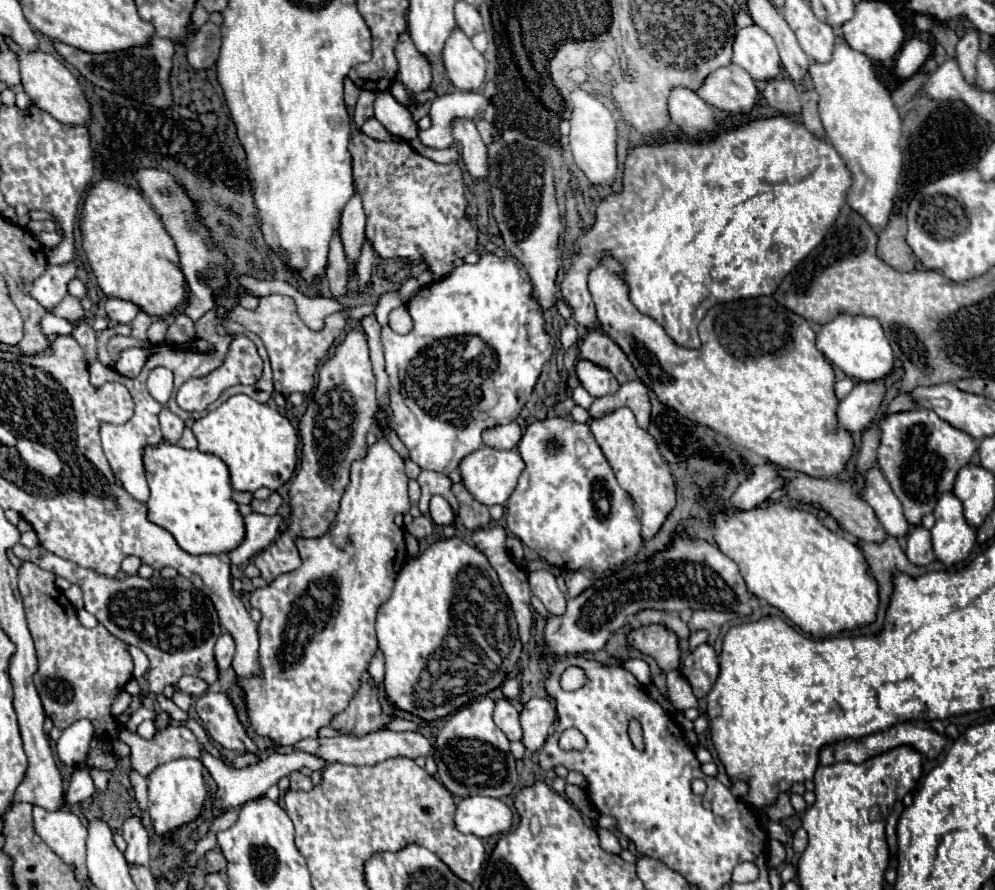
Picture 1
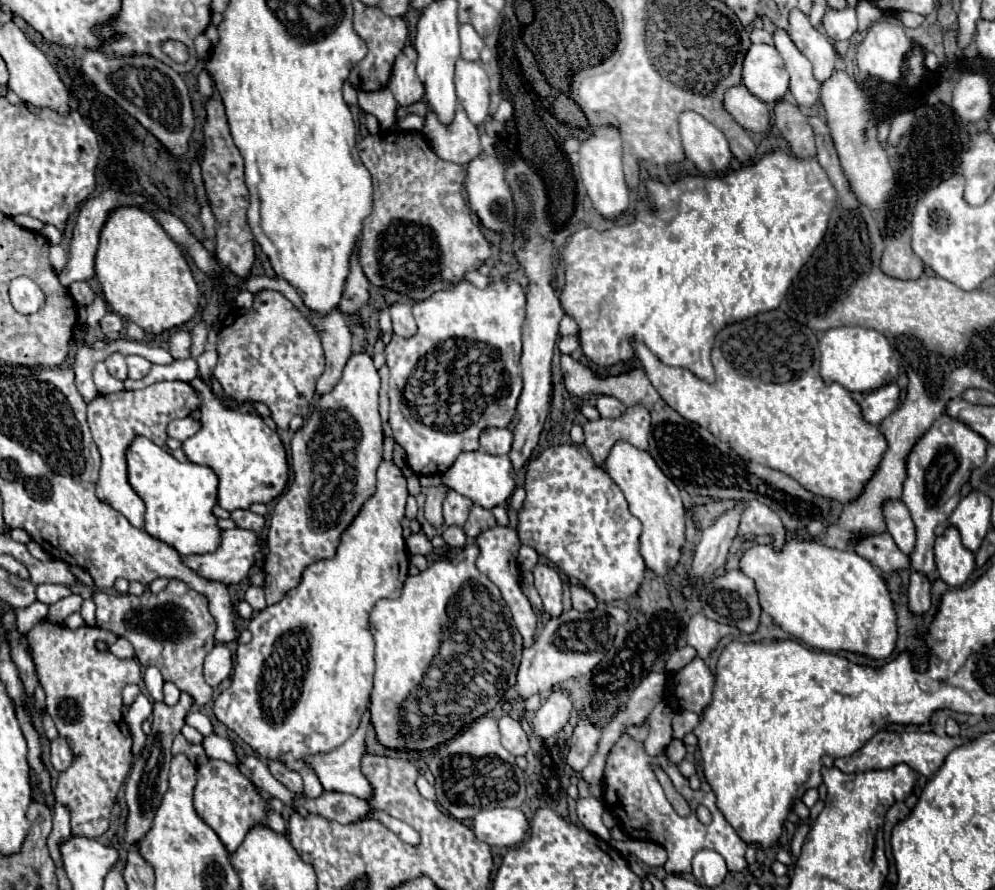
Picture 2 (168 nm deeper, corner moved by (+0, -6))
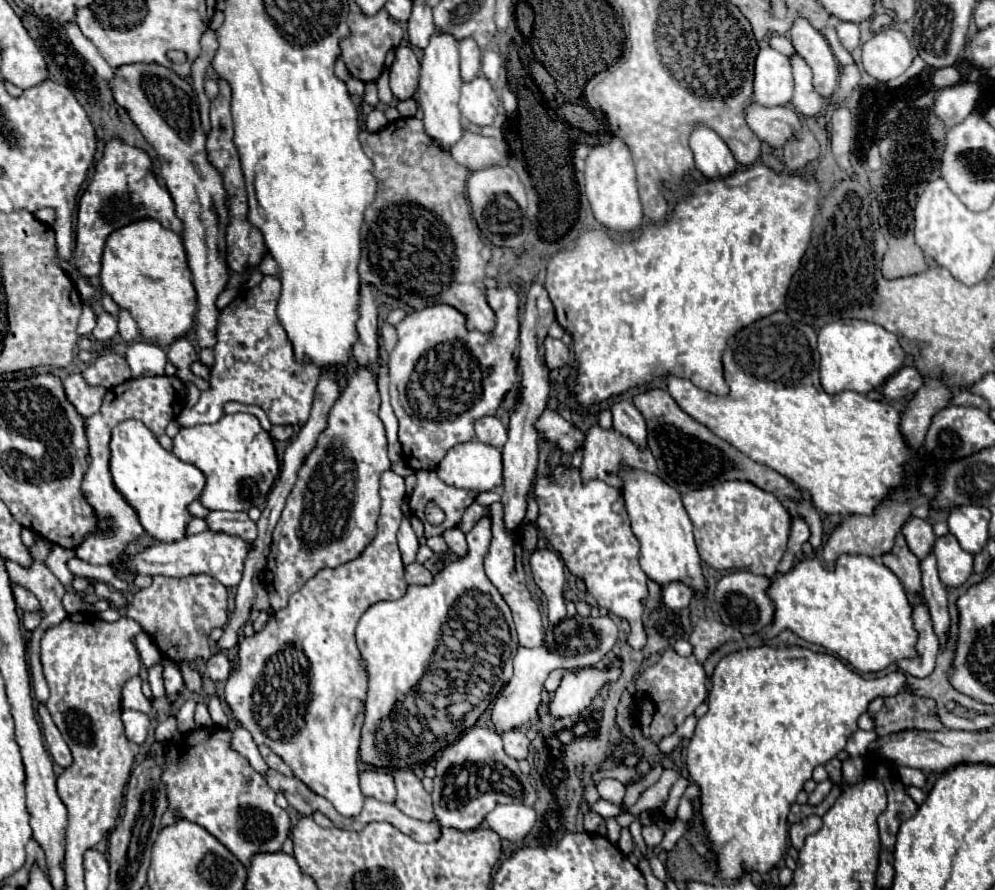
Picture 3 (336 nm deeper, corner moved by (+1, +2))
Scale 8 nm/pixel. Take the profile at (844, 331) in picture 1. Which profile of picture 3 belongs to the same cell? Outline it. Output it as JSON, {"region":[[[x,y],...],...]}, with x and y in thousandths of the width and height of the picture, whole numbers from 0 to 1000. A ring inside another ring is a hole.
{"region":[[[870,360],[854,362],[834,362],[822,373],[822,396],[824,396],[824,429],[832,443],[846,438],[858,438],[870,443],[896,420],[901,420],[909,409],[909,393],[898,375],[888,371],[882,364]]]}

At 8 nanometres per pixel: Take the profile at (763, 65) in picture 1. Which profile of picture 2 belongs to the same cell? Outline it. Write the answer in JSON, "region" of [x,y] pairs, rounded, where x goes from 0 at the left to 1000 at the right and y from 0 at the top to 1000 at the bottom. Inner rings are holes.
{"region":[[[755,49],[747,70],[747,94],[769,117],[787,112],[793,101],[793,83],[779,52]]]}

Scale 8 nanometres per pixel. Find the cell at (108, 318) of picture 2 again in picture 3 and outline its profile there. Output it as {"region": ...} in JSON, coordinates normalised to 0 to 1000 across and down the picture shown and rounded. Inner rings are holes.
{"region":[[[103,351],[103,353],[98,355],[96,369],[92,371],[92,378],[94,378],[96,382],[111,382],[117,373],[119,373],[119,362],[117,362],[109,351]]]}

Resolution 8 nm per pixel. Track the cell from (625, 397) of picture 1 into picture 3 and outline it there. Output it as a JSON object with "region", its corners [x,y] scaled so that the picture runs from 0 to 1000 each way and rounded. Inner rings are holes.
{"region":[[[593,479],[593,483],[589,485],[589,494],[587,494],[587,517],[585,517],[585,537],[593,539],[593,537],[605,537],[607,542],[613,542],[613,546],[617,548],[625,548],[625,542],[621,537],[621,524],[623,519],[629,519],[631,524],[641,524],[645,528],[653,528],[659,530],[659,517],[655,512],[655,508],[647,501],[637,499],[633,492],[625,490],[621,483],[613,481],[605,481],[605,479]]]}

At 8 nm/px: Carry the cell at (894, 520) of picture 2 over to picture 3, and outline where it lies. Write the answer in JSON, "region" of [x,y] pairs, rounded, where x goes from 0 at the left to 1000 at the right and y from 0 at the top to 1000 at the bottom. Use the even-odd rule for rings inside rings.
{"region":[[[915,582],[907,591],[907,600],[911,604],[913,616],[923,627],[927,627],[927,622],[931,622],[931,618],[935,618],[939,607],[941,607],[941,602],[937,598],[937,591],[931,584],[927,584],[927,582]]]}

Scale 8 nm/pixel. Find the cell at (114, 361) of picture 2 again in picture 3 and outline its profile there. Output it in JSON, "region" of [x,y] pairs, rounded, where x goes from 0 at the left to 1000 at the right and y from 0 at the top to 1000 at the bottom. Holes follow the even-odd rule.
{"region":[[[115,396],[98,400],[96,407],[92,407],[82,420],[90,431],[98,431],[98,434],[105,434],[105,436],[119,434],[119,431],[133,425],[129,407]]]}

